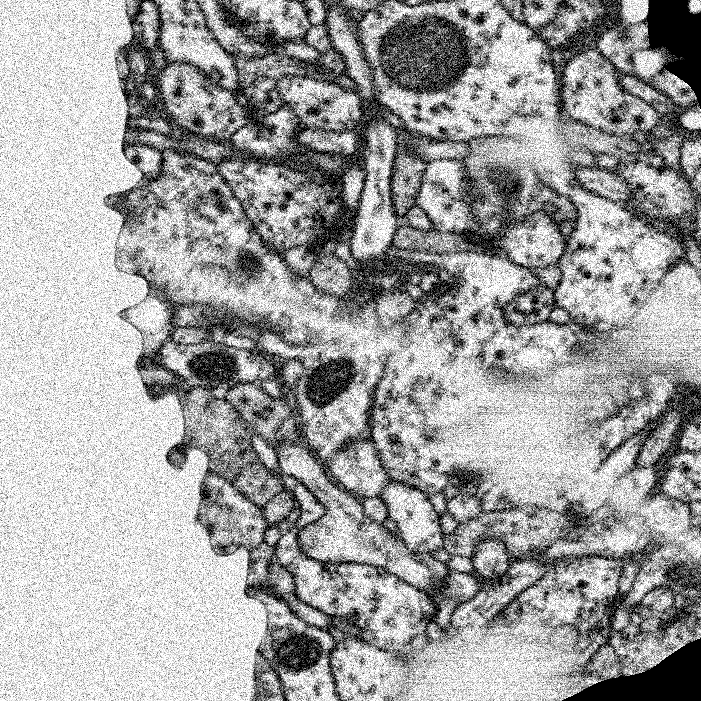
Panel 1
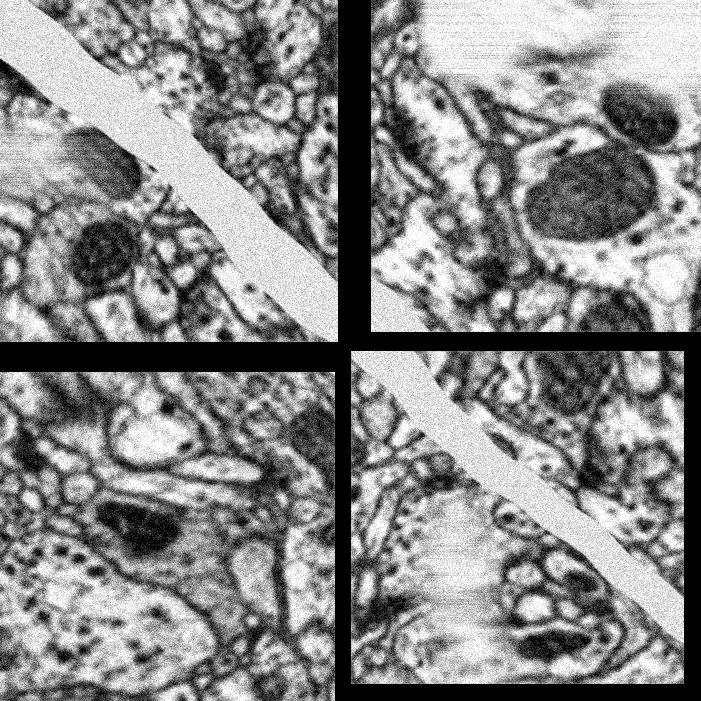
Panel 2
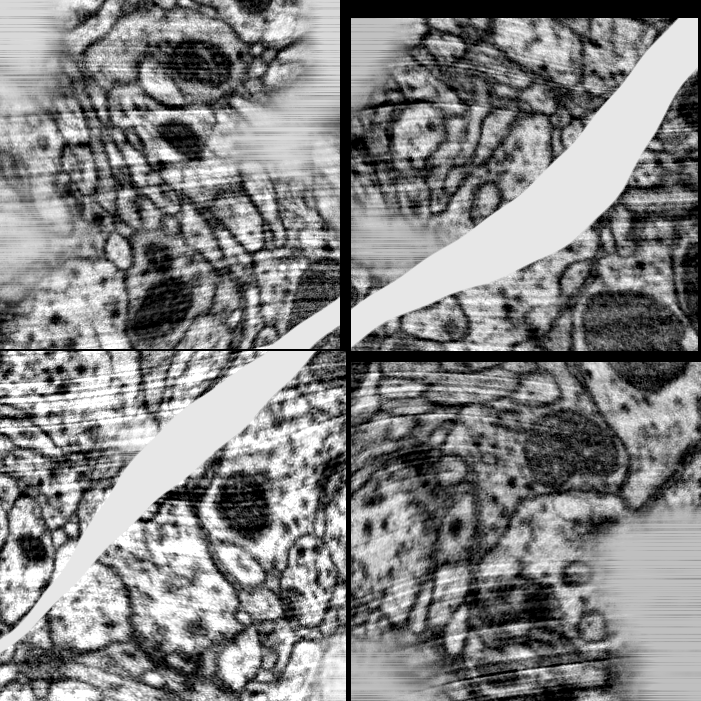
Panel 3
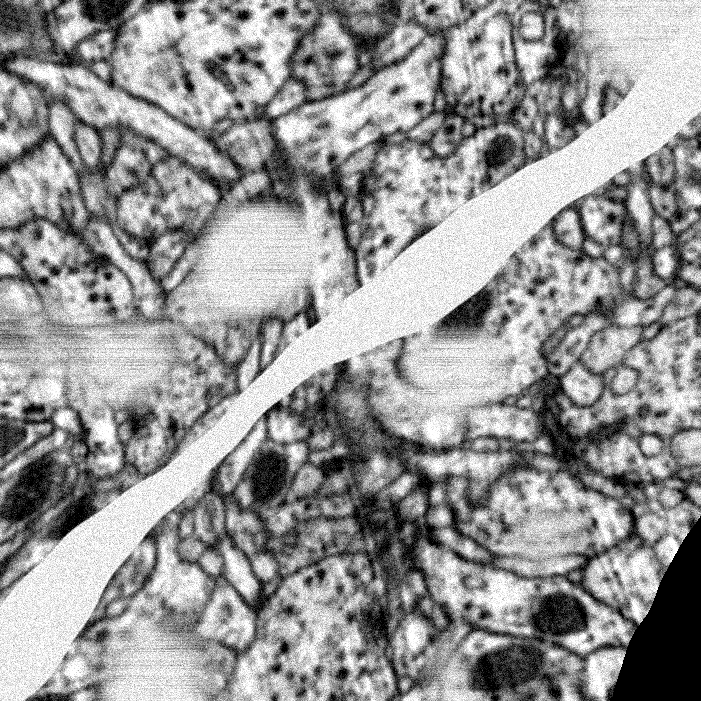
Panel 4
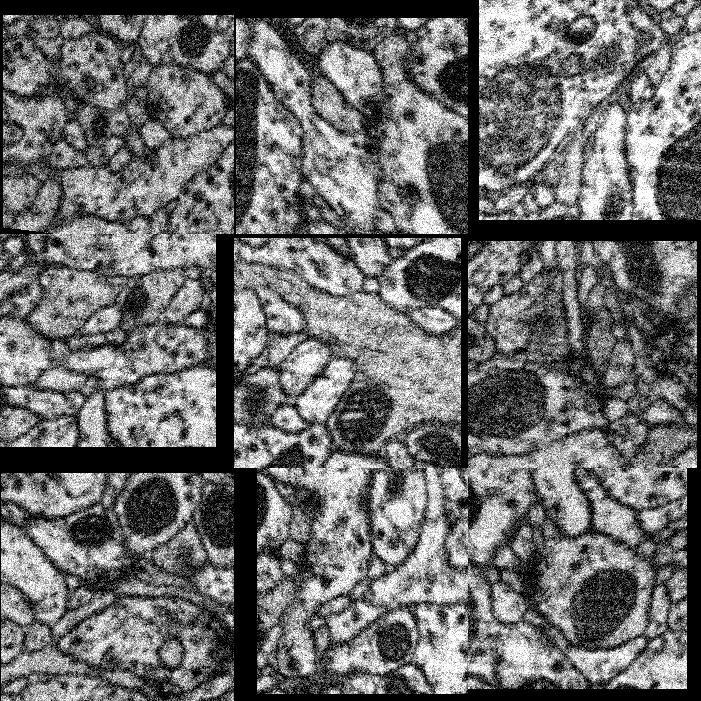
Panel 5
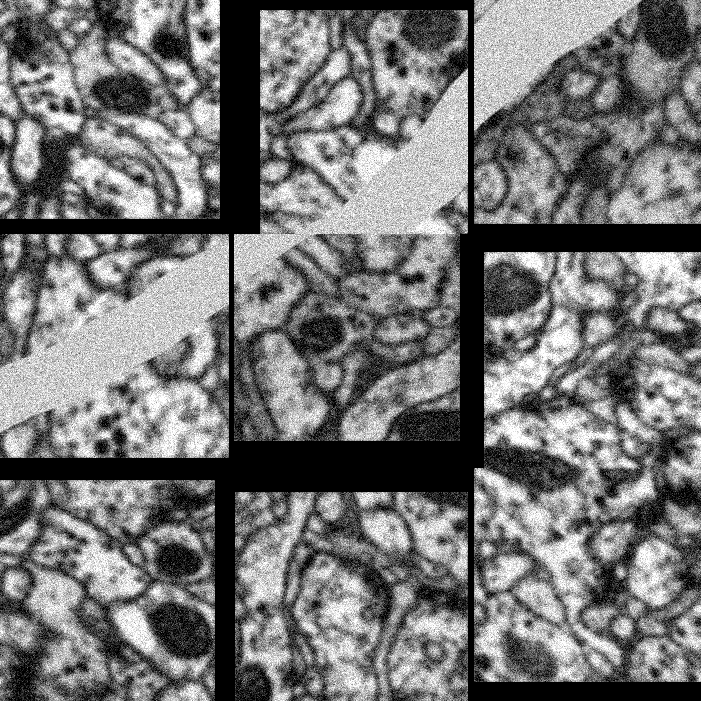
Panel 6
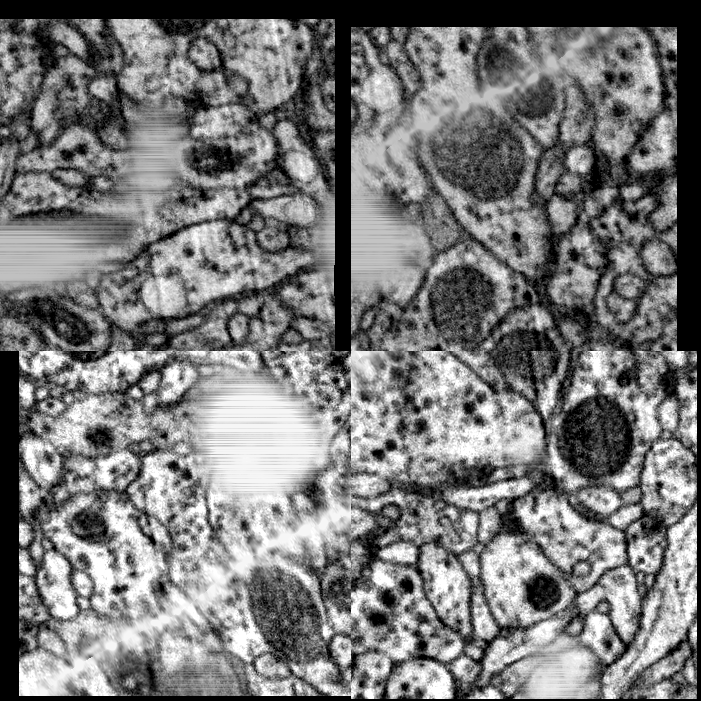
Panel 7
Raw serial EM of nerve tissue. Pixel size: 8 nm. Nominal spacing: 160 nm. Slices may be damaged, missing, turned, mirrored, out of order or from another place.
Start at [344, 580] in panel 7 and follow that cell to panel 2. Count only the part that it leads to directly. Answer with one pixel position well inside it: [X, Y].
[377, 415]

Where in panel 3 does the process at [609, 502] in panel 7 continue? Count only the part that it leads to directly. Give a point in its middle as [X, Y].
[239, 567]

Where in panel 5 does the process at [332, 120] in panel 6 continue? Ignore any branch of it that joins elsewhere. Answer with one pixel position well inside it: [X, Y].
[568, 506]

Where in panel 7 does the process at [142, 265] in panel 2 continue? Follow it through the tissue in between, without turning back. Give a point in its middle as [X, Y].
[98, 533]

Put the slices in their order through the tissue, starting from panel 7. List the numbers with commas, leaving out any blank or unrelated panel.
7, 3, 2, 1, 4, 6, 5

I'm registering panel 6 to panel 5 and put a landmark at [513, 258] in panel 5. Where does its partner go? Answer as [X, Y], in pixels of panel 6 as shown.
[588, 430]

